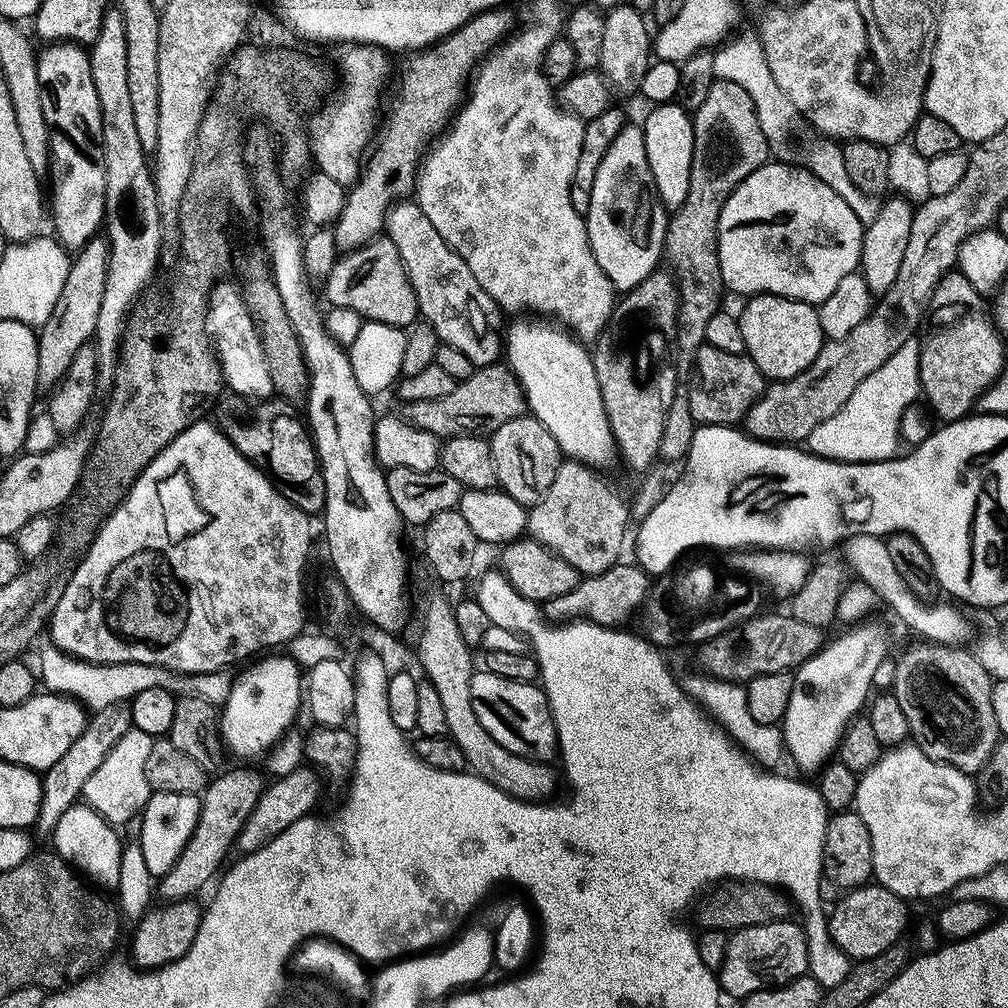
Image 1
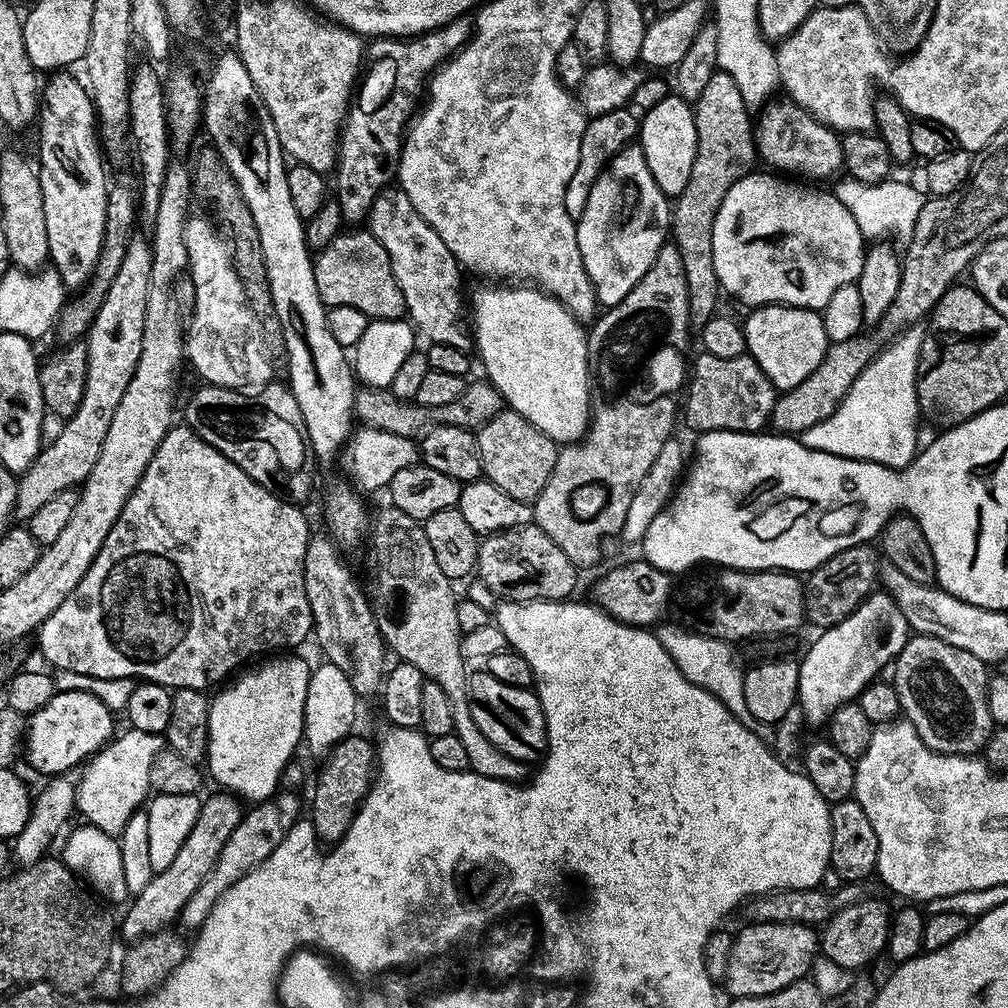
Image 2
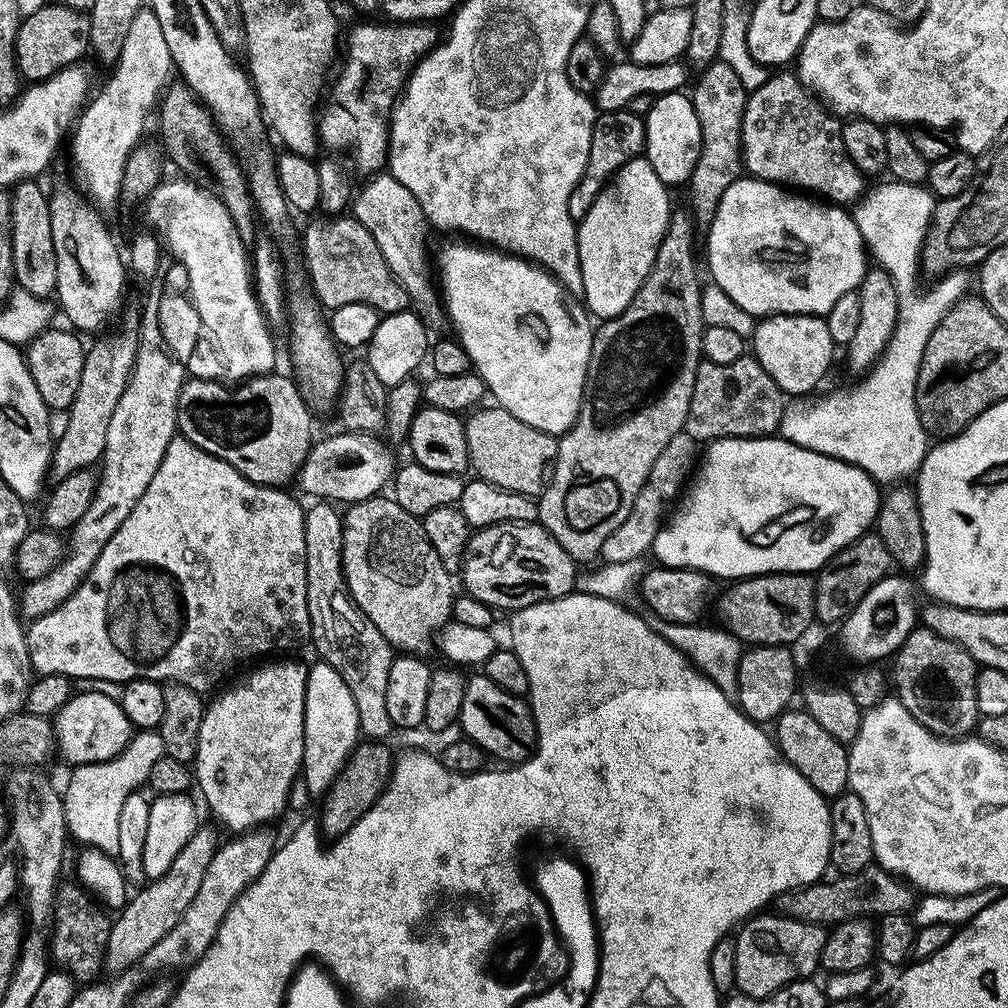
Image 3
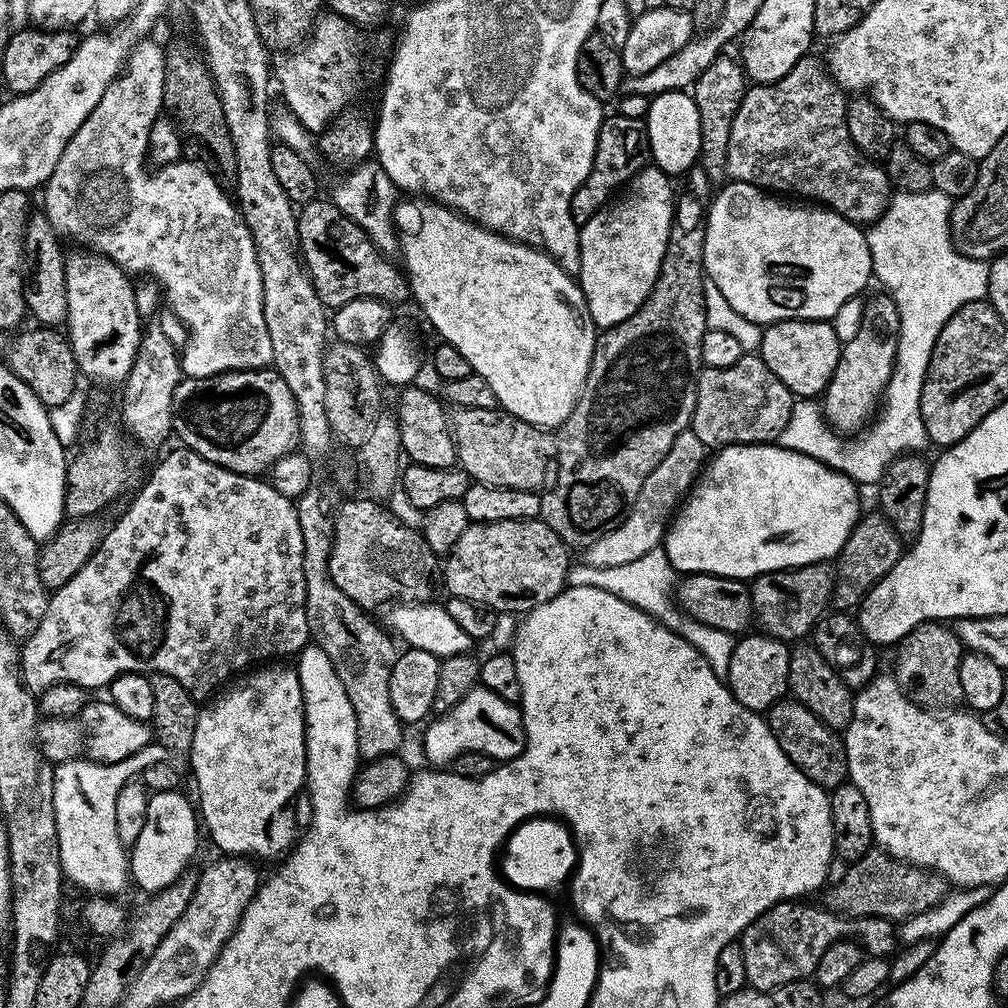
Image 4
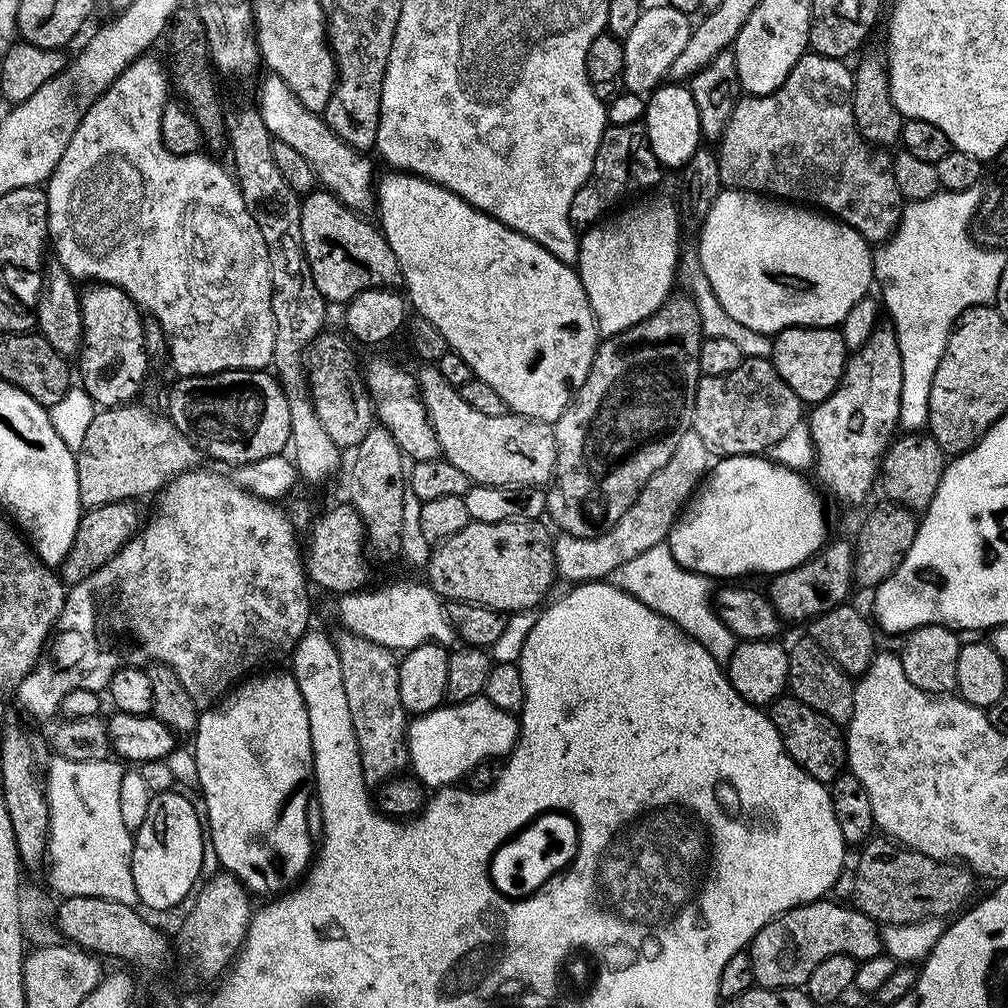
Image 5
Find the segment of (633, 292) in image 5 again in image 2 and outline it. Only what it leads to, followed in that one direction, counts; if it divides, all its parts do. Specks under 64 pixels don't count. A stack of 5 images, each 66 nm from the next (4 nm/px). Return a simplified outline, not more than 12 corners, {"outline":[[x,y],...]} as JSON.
{"outline":[[639,143],[593,179],[576,237],[597,301],[656,265],[669,197]]}

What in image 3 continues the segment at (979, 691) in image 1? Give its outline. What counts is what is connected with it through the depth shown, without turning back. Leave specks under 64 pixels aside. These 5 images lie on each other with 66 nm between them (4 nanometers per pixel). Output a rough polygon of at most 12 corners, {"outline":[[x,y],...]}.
{"outline":[[917,626],[896,652],[896,698],[941,739],[980,720],[978,665]]}

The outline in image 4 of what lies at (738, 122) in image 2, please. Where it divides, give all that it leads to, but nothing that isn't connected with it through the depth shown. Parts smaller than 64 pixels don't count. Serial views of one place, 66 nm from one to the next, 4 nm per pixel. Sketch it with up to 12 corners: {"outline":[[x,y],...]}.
{"outline":[[721,54],[690,89],[699,167],[725,179],[730,126],[746,91],[739,59]]}

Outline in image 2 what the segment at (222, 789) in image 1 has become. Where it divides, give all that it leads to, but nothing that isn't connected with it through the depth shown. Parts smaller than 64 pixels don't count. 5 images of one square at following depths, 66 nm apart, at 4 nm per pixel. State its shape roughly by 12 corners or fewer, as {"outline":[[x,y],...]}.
{"outline":[[203,797],[174,862],[135,893],[122,936],[141,940],[181,919],[234,834],[241,801]]}

